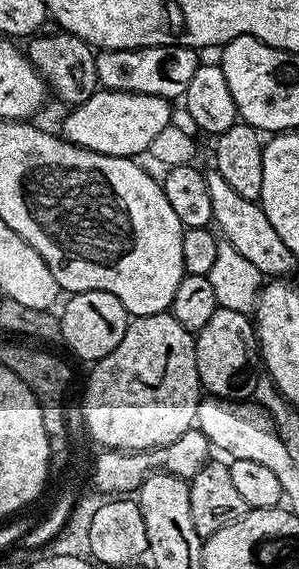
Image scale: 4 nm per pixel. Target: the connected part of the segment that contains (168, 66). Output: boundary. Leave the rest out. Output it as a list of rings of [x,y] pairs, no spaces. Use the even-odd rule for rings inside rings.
[[[146,46],[139,50],[101,52],[96,55],[97,82],[106,90],[127,90],[130,94],[154,94],[166,100],[180,99],[195,76],[198,51],[188,46]]]

